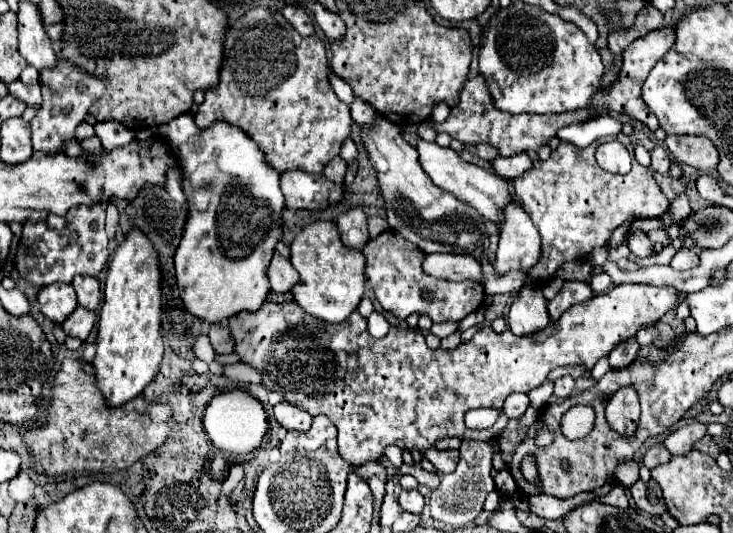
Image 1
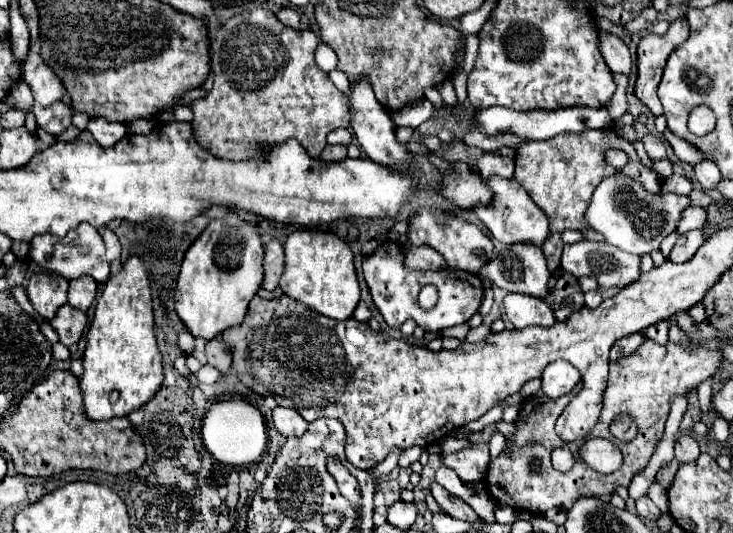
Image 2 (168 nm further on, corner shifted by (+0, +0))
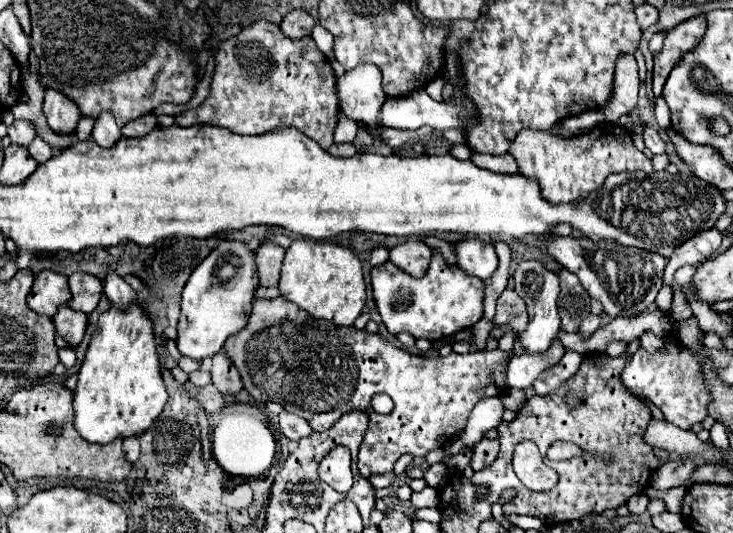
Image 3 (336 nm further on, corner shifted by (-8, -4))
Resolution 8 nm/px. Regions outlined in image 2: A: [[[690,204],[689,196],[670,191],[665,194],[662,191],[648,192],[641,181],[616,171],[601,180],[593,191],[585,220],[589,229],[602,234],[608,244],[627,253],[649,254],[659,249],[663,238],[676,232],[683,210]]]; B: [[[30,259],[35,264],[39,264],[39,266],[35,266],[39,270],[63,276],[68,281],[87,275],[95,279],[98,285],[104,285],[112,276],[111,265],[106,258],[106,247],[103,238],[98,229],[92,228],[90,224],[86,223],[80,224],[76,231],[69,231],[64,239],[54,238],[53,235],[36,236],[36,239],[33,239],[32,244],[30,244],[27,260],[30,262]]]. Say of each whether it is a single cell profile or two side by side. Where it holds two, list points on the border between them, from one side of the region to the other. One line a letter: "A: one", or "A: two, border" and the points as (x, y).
A: one
B: one

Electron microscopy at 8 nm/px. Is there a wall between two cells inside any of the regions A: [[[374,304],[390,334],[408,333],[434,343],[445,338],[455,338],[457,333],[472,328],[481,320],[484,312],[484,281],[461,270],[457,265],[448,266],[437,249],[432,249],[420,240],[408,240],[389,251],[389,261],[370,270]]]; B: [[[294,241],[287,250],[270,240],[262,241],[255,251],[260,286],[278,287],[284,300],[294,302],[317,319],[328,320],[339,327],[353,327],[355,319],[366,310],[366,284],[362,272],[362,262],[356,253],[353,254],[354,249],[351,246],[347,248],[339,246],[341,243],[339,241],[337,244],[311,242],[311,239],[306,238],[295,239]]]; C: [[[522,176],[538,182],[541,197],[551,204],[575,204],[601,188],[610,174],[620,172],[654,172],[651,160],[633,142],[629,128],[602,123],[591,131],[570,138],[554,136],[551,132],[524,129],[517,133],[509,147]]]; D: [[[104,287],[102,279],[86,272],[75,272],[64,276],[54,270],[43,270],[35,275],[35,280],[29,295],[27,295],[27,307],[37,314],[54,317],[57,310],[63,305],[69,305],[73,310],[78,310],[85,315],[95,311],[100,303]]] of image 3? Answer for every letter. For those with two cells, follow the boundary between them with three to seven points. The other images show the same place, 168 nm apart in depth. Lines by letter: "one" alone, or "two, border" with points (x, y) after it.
A: two, border (434, 249), (427, 271), (420, 277), (414, 277), (392, 261), (389, 261)
B: two, border (286, 250), (280, 267), (278, 286)
C: one
D: two, border (68, 277), (67, 283), (71, 295), (68, 304)

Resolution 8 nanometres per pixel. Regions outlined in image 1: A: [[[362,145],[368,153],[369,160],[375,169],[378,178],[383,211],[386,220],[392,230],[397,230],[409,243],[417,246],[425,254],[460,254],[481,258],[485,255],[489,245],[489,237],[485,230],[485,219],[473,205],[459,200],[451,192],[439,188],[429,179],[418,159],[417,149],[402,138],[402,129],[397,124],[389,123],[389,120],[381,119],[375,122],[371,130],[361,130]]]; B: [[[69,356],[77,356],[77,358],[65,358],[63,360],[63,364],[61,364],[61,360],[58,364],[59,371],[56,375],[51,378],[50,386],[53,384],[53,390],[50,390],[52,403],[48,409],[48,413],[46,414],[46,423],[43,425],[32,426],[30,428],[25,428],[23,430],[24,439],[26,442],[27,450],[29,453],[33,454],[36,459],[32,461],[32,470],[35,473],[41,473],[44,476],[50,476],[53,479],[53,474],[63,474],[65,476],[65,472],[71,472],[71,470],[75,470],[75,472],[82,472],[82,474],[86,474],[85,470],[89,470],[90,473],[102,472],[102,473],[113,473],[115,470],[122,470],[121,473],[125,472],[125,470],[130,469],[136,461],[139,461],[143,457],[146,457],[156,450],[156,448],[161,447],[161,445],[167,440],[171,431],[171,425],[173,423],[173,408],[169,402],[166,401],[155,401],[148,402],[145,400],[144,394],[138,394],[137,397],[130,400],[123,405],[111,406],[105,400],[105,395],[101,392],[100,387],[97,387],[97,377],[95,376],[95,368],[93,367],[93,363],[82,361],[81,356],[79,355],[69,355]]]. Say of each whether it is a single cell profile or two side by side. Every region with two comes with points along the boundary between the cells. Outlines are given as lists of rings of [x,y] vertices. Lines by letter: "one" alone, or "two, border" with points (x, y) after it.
A: one
B: one

